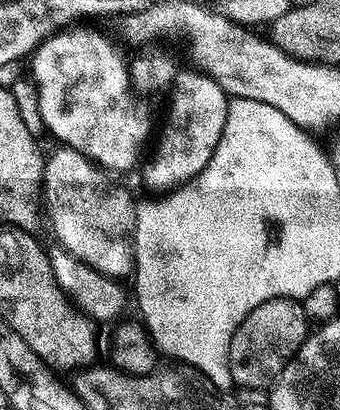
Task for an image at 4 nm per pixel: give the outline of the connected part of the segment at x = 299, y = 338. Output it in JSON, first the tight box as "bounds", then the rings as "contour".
{"bounds":[230,298,310,389],"contour":[[[274,298],[258,304],[246,320],[242,320],[230,340],[230,376],[237,387],[258,389],[271,387],[286,364],[299,352],[310,333],[310,319],[303,301]]]}

